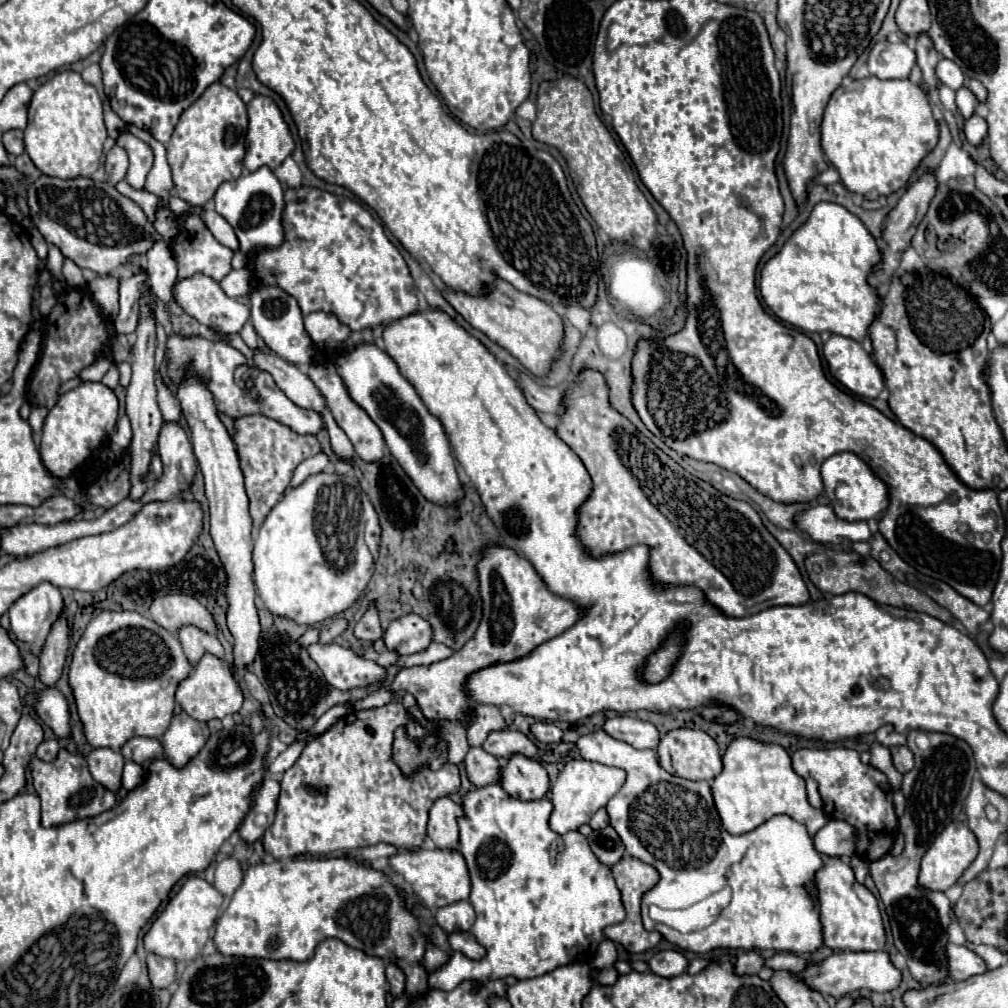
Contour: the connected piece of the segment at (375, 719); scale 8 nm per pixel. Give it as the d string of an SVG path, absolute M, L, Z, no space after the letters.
M389 702L381 708L353 710L341 720L337 720L327 732L309 740L299 756L299 760L283 774L281 794L277 804L275 822L263 836L263 846L273 858L293 858L297 854L317 856L317 854L339 854L353 848L365 848L379 842L393 844L403 850L419 850L427 838L429 808L435 800L449 796L461 788L459 768L455 764L445 764L441 770L423 768L415 776L403 776L401 770L391 760L393 732L397 726L405 726L411 736L425 738L425 744L433 744L433 738L425 736L425 730L407 718L401 702Z

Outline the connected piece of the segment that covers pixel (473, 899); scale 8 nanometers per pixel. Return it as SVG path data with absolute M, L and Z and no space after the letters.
M499 784L467 792L463 798L463 810L465 818L459 820L459 852L463 854L471 874L469 902L477 914L471 932L487 950L487 956L483 960L469 960L459 952L451 952L449 966L429 974L429 986L435 990L453 990L465 980L489 982L505 976L521 980L543 976L545 972L553 972L557 966L565 966L581 958L589 960L593 946L597 948L605 940L603 930L625 920L625 908L611 868L595 858L587 838L579 832L567 832L561 836L549 828L549 816L553 812L551 800L523 802L511 798Z

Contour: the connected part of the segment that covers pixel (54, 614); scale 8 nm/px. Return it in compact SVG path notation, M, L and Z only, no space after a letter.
M39 584L9 608L11 632L31 654L39 656L51 626L61 618L61 612L63 596L59 588L53 588L53 584Z

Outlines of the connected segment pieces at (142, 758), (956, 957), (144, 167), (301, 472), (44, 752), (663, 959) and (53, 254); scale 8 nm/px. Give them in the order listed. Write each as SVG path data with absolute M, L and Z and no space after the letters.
M135 736L129 742L123 744L121 754L125 760L133 760L137 764L147 764L155 758L163 756L163 746L157 738L143 738L143 736Z
M947 944L947 956L949 956L949 974L953 980L967 980L971 976L987 972L985 962L967 946Z
M121 132L117 138L117 146L121 146L129 156L129 170L125 180L133 188L143 188L153 164L153 150L131 132Z
M319 452L317 456L309 458L309 460L303 460L303 462L299 464L299 468L295 470L289 488L297 488L297 486L301 486L309 476L323 472L323 470L327 468L327 464L329 464L329 458L327 458L325 454L321 454L321 452Z
M55 738L53 740L45 740L37 748L37 758L43 760L43 762L51 762L51 760L57 758L57 752L59 752L59 742Z
M661 950L655 956L651 956L649 968L657 976L673 978L687 970L687 958L677 950Z
M49 244L49 256L47 256L47 270L51 272L51 276L55 276L55 278L59 278L61 276L61 266L63 266L63 254L59 252L59 248L57 246L53 246L53 244Z

